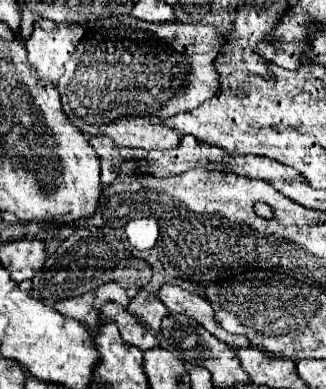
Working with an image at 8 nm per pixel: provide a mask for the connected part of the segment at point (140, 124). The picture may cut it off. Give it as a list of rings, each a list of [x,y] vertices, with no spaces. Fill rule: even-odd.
[[[108,16],[106,20],[96,22],[92,28],[88,28],[88,32],[82,36],[82,42],[76,46],[76,52],[66,62],[66,72],[56,84],[58,92],[62,94],[62,108],[68,114],[70,122],[84,134],[110,136],[116,146],[144,150],[176,148],[180,146],[182,136],[176,130],[168,128],[164,122],[178,112],[190,112],[198,108],[202,102],[214,98],[220,92],[220,74],[216,72],[214,60],[220,54],[222,44],[224,38],[214,26],[184,24],[180,20],[162,24],[140,22],[136,26],[136,18],[132,16]],[[154,44],[168,44],[168,50],[160,52],[158,48],[154,48]]]

